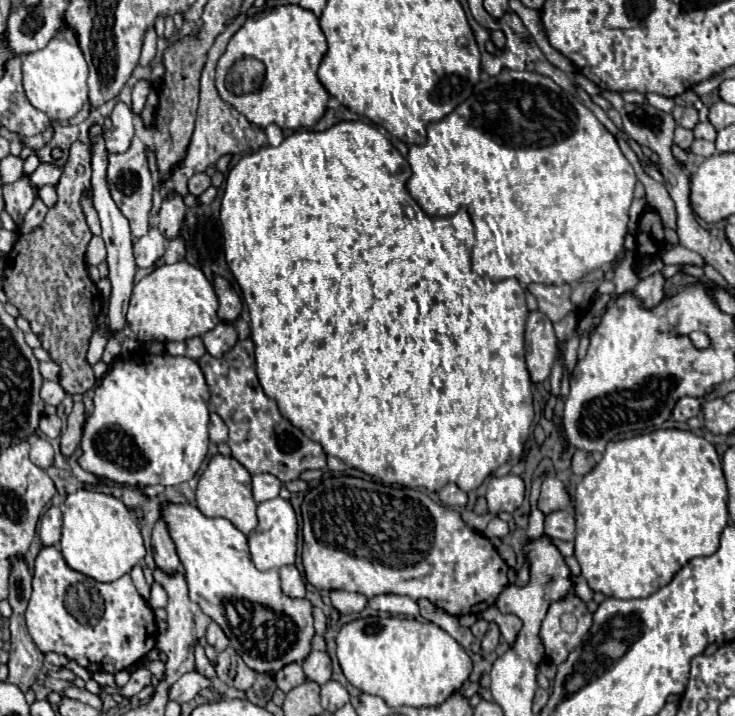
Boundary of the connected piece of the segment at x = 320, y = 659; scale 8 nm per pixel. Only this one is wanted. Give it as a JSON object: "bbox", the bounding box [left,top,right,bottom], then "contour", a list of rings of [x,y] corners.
{"bbox":[302,650,332,684],"contour":[[[312,650],[310,656],[304,660],[302,668],[304,668],[306,678],[312,680],[312,682],[318,682],[318,684],[328,682],[330,676],[332,676],[332,664],[330,664],[330,656],[328,656],[328,652]]]}

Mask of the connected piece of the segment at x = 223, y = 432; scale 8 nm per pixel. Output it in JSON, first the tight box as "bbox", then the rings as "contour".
{"bbox":[210,414,228,444],"contour":[[[212,414],[212,428],[210,428],[210,440],[214,444],[220,444],[220,442],[228,442],[228,426],[220,420],[220,416]]]}

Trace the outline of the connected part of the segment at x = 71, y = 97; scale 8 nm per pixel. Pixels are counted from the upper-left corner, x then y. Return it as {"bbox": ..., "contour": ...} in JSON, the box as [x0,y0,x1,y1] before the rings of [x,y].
{"bbox":[22,38,88,122],"contour":[[[52,38],[46,48],[30,52],[22,58],[22,74],[24,74],[24,90],[30,104],[42,110],[50,120],[64,122],[76,116],[82,106],[88,102],[88,64],[78,46],[66,42],[64,38]]]}

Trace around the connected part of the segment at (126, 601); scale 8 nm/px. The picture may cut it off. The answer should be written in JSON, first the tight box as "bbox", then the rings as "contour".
{"bbox":[26,548,158,672],"contour":[[[42,548],[34,564],[32,598],[26,610],[26,626],[42,652],[58,652],[90,672],[120,672],[142,660],[154,646],[158,626],[152,608],[138,594],[130,574],[116,582],[96,582],[64,562],[58,548]]]}

